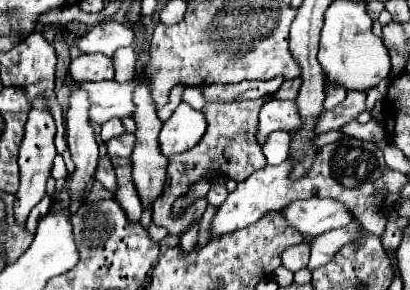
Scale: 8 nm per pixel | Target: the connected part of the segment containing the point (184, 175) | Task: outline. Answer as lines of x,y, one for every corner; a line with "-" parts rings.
246,100
246,102
234,102
234,104
205,104
202,112
205,119
208,120
208,132
200,140
200,144
182,154
168,156
168,170
166,170
166,186
162,194
156,198
152,210
152,220
156,226
162,226
168,230
168,234
180,234
192,220
202,218
206,210
206,200
196,200
188,210
186,216
172,218
170,210
176,198
180,198
188,188
198,182
202,176
206,176
208,170
220,170
220,168
229,168
229,178
237,183
246,180
246,176
254,174
256,170
262,170
266,166
266,158
262,154
262,148
256,142
256,128
258,128
258,112
262,108
264,100

